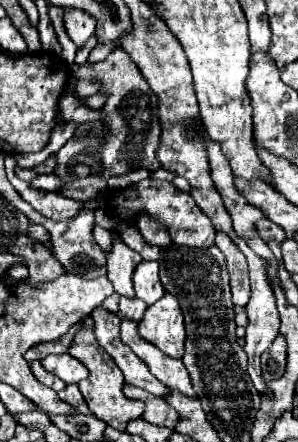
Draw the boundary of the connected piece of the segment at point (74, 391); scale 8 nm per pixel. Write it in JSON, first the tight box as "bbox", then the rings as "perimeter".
{"bbox":[58,385,90,415],"perimeter":[[[66,385],[66,389],[62,389],[58,395],[60,395],[62,401],[66,401],[74,409],[78,409],[82,415],[90,415],[90,409],[88,409],[88,405],[86,405],[86,401],[84,401],[78,385]]]}

